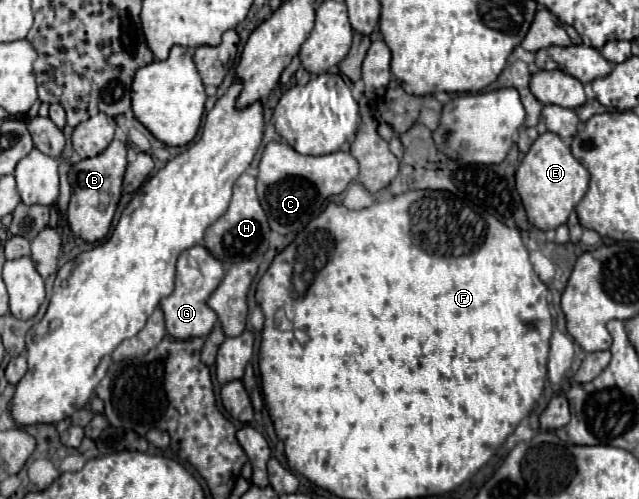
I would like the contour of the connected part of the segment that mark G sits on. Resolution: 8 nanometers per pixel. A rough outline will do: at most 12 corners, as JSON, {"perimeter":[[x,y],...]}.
{"perimeter":[[205,246],[177,260],[175,290],[159,304],[167,332],[207,336],[217,314],[207,300],[225,276]]}

